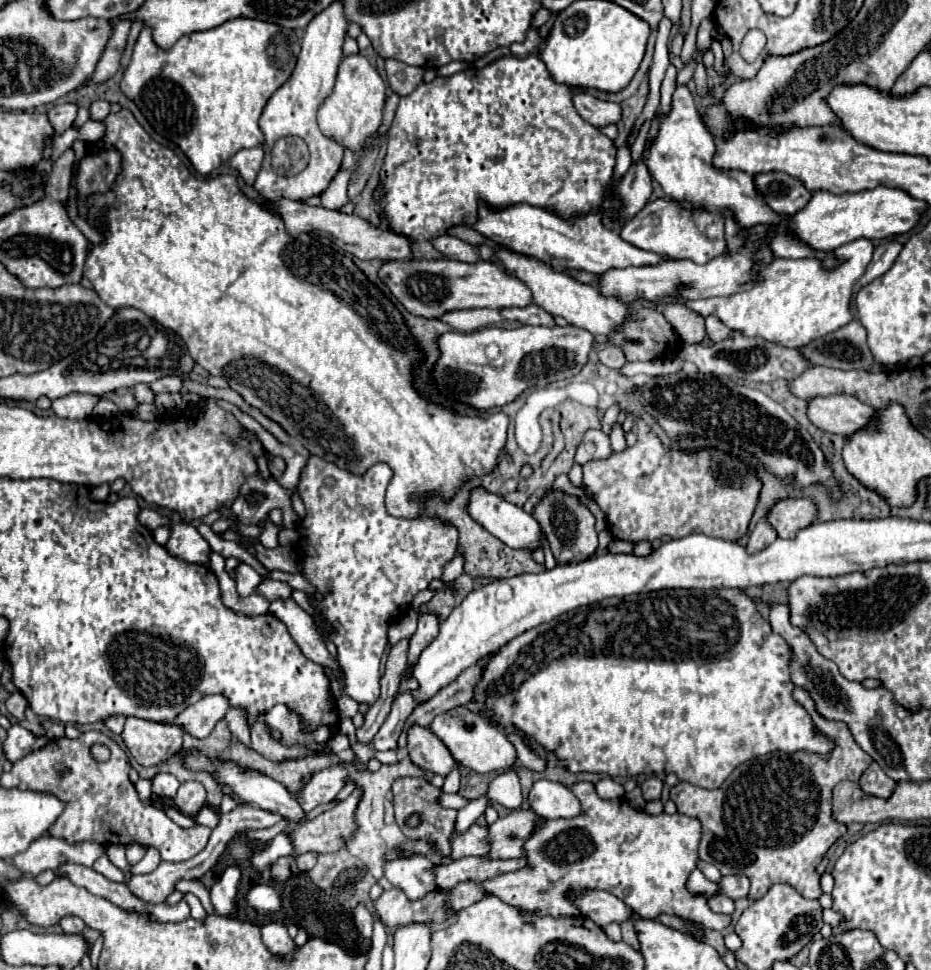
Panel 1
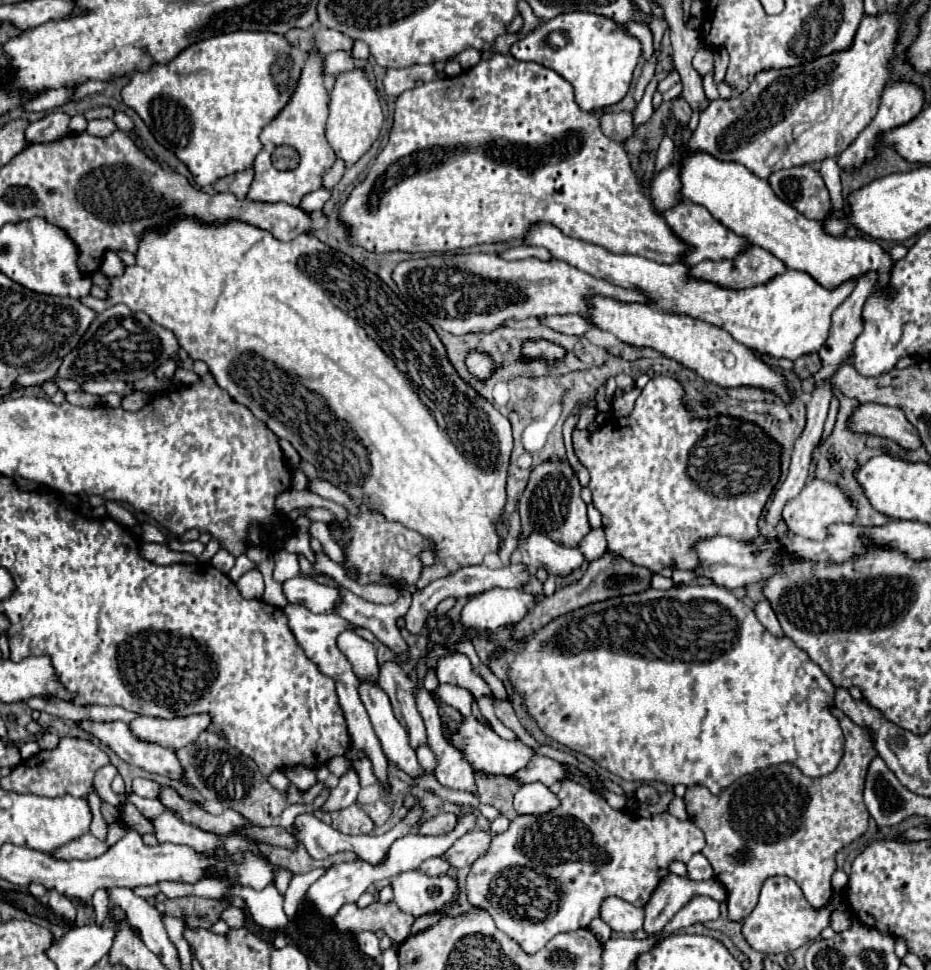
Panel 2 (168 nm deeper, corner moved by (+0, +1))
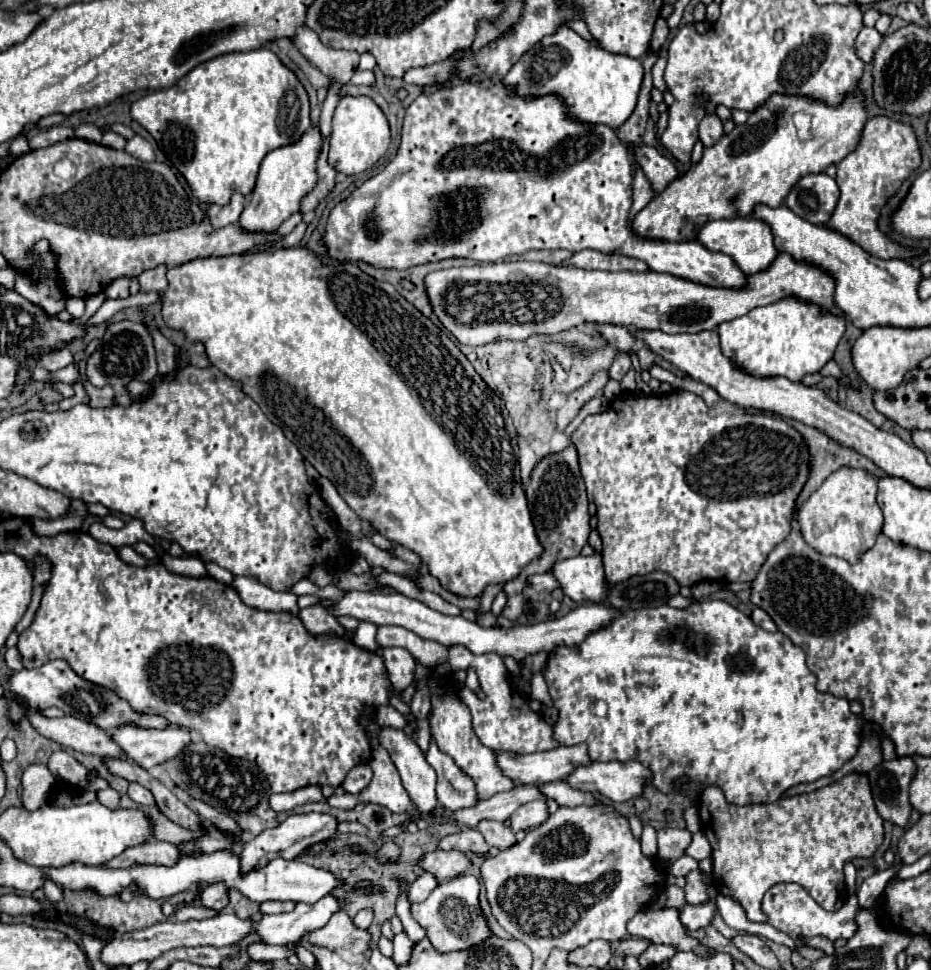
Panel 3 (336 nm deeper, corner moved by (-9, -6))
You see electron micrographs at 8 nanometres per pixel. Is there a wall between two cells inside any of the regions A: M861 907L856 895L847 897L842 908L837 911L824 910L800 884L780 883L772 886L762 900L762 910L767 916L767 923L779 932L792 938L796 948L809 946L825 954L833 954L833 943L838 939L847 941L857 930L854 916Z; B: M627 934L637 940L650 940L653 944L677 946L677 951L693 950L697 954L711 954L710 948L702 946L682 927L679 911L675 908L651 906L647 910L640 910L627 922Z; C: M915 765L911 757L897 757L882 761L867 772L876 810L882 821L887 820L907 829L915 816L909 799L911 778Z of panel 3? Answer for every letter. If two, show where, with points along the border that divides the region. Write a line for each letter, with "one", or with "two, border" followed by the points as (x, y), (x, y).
A: two, border (832, 943), (824, 937), (815, 936), (810, 938), (806, 944)
B: one
C: one

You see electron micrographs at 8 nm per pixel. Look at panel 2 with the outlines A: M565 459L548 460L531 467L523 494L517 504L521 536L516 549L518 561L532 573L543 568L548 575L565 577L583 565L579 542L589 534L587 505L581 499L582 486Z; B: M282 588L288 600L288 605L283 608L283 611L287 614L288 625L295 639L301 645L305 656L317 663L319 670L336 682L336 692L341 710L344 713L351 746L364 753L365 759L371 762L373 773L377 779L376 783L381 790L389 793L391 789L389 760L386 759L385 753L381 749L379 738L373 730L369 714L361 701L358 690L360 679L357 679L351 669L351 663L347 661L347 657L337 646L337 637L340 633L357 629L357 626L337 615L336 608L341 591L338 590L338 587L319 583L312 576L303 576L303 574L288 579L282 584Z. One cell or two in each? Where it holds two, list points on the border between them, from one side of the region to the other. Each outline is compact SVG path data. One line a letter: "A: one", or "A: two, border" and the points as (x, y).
A: two, border (521, 535), (537, 532), (548, 536), (564, 546), (578, 547)
B: two, border (288, 604), (298, 603), (315, 613), (335, 612)

